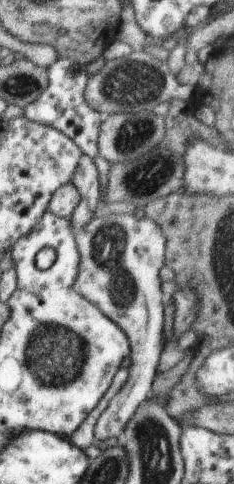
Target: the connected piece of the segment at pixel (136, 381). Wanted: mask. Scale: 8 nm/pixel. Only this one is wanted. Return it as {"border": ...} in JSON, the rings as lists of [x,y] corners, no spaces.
{"border":[[[133,213],[131,214],[109,214],[109,216],[97,216],[89,225],[86,225],[82,228],[81,231],[75,232],[76,234],[76,244],[78,250],[80,251],[80,266],[79,271],[77,274],[77,279],[75,282],[74,287],[77,291],[80,292],[84,298],[87,298],[90,302],[93,302],[105,317],[108,317],[115,322],[128,336],[128,340],[130,343],[130,350],[132,351],[127,358],[129,361],[129,379],[125,382],[123,389],[110,401],[110,404],[107,406],[107,409],[99,416],[97,420],[95,429],[94,429],[94,436],[95,439],[99,442],[108,442],[111,438],[117,439],[120,434],[123,434],[127,424],[131,421],[131,418],[137,412],[137,408],[140,405],[143,405],[143,402],[146,402],[151,396],[152,393],[152,384],[155,380],[155,375],[157,374],[157,366],[159,364],[161,354],[164,352],[164,300],[165,296],[161,291],[162,280],[159,277],[159,272],[161,268],[165,265],[166,262],[166,247],[167,247],[167,238],[163,233],[163,230],[160,228],[160,225],[157,224],[156,221],[150,220],[148,217],[144,218],[137,218]]]}

